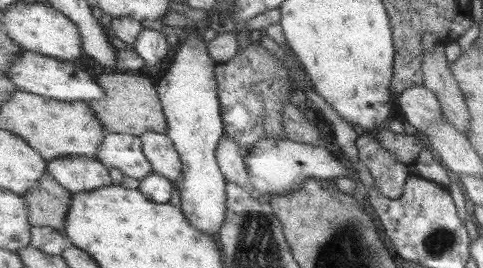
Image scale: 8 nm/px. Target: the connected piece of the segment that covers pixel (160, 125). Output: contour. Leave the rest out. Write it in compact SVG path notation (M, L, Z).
M137 72L130 74L98 74L97 83L101 85L105 95L100 100L91 100L90 108L101 121L107 133L130 133L141 137L145 132L166 132L168 123L158 90L150 78L144 78Z

